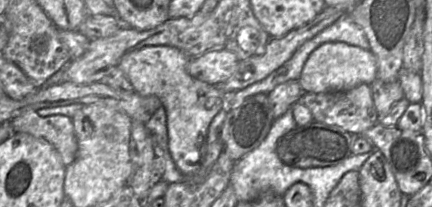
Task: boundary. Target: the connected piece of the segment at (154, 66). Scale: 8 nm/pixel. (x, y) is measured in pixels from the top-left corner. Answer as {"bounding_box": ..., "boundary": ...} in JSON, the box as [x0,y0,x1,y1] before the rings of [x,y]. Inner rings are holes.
{"bounding_box":[118,45,224,175],"boundary":[[[157,45],[126,53],[118,65],[137,93],[160,99],[167,114],[169,151],[178,170],[184,175],[193,175],[201,168],[208,129],[213,118],[223,109],[224,95],[219,86],[200,81],[188,73],[190,60],[176,47]]]}

